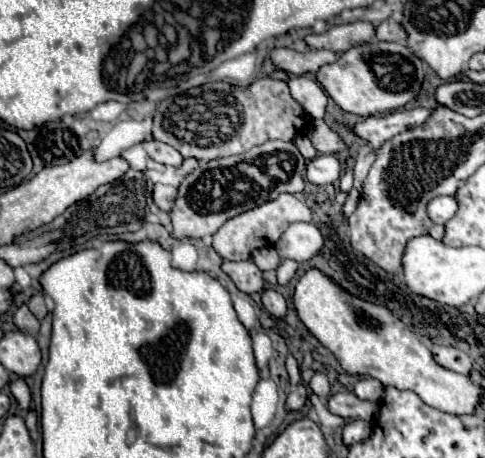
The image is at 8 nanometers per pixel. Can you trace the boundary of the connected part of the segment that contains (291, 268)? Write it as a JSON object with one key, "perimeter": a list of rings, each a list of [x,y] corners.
{"perimeter":[[[283,259],[281,261],[281,265],[275,269],[275,275],[277,275],[277,283],[279,285],[287,285],[293,277],[295,277],[295,273],[297,273],[297,261],[291,261],[291,259]]]}

